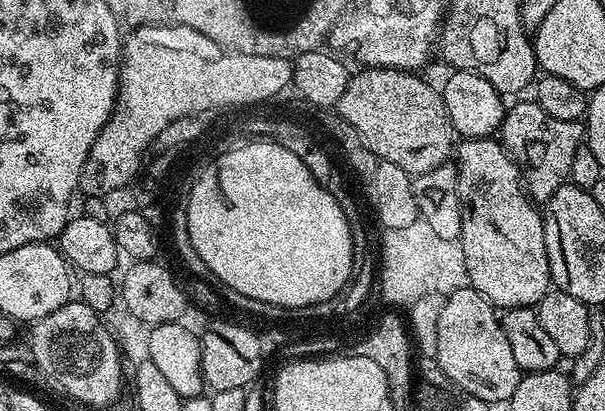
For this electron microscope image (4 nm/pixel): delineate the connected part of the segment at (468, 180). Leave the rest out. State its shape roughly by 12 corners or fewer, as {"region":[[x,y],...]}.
{"region":[[497,138],[456,147],[469,286],[552,289],[542,211]]}

